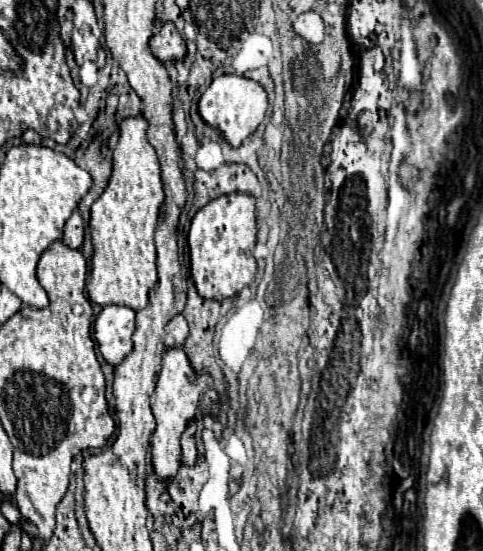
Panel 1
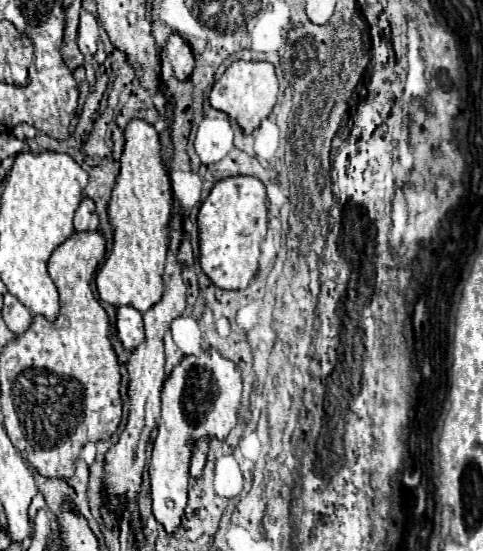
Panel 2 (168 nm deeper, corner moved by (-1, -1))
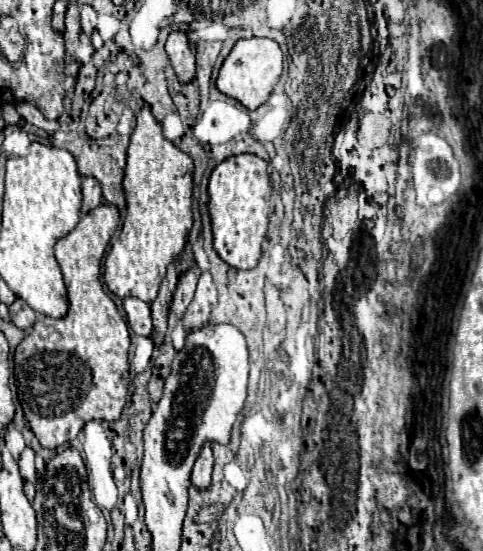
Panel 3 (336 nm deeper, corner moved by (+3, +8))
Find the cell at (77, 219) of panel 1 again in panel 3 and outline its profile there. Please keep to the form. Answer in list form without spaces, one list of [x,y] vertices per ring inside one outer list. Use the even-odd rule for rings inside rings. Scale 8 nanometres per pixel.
[[[84,177],[82,179],[82,215],[86,215],[88,211],[92,211],[94,207],[98,207],[102,203],[102,189],[100,183],[94,177]]]

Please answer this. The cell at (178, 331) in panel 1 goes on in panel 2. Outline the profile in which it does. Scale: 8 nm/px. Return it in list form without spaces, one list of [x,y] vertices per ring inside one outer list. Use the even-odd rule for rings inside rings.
[[[170,332],[164,336],[164,344],[166,344],[166,372],[170,374],[172,368],[174,368],[174,366],[184,358],[184,354],[182,354],[180,348],[174,344]]]

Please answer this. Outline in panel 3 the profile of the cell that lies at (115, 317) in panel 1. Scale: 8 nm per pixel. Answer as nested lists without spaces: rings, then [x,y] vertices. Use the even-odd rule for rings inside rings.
[[[126,297],[124,309],[126,309],[128,325],[134,329],[136,335],[150,335],[152,333],[152,317],[150,317],[148,303],[144,303],[136,297]]]

